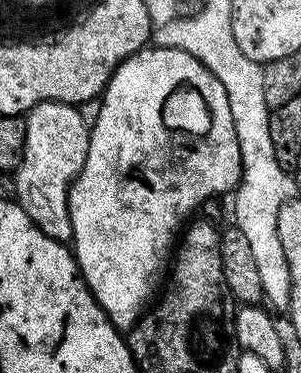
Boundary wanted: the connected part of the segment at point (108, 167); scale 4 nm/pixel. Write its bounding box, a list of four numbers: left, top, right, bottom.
[69,44,241,332]

